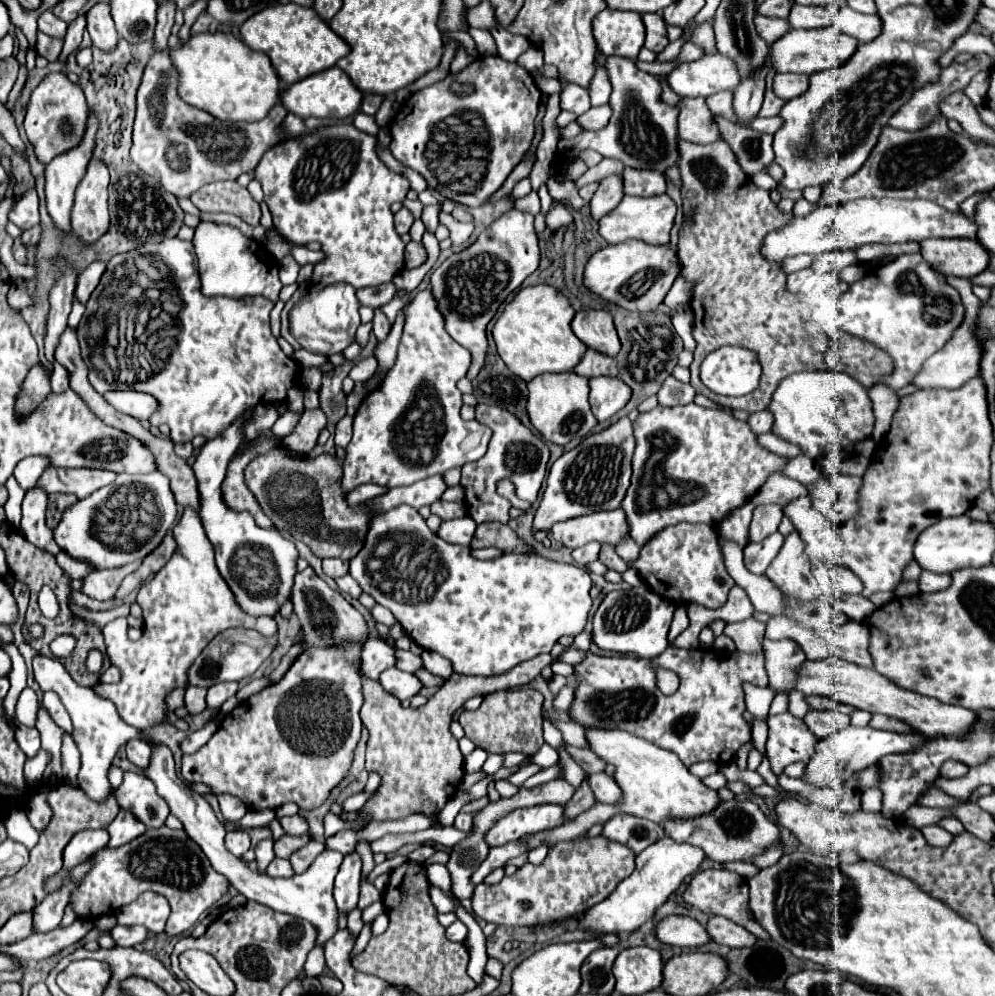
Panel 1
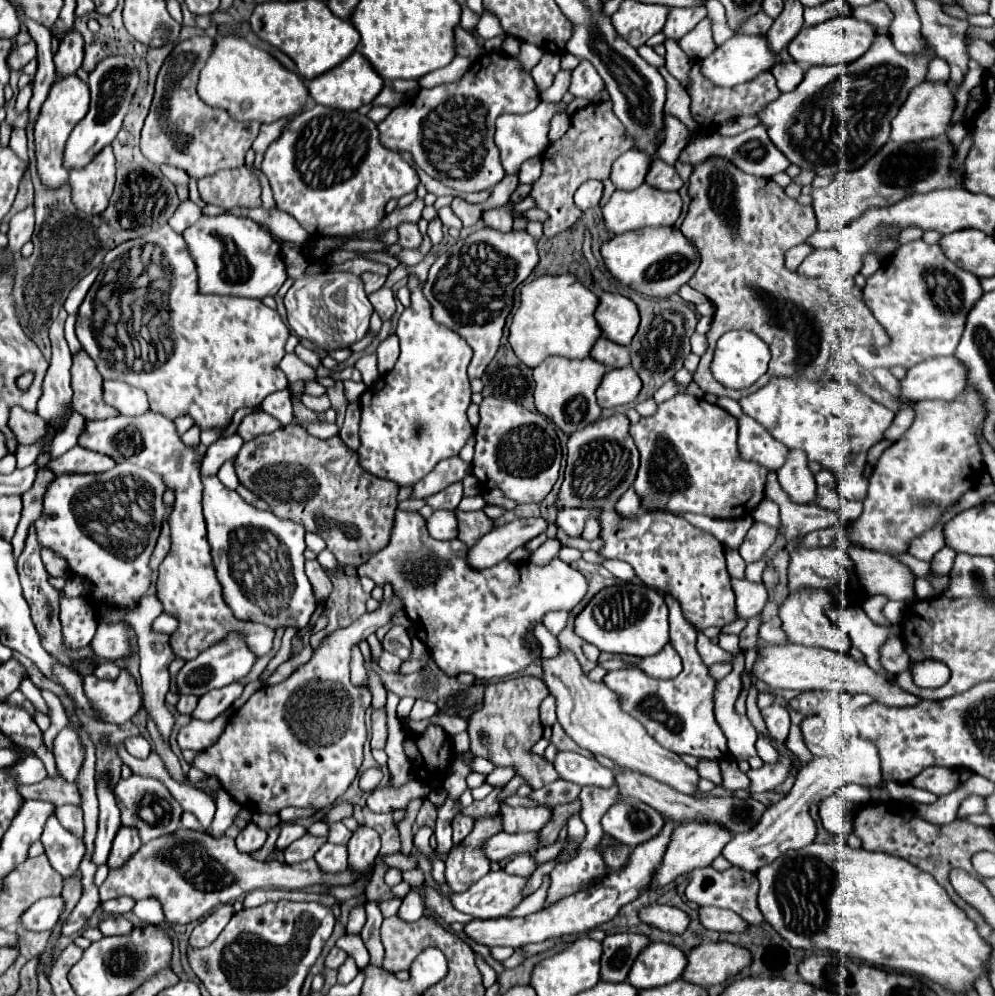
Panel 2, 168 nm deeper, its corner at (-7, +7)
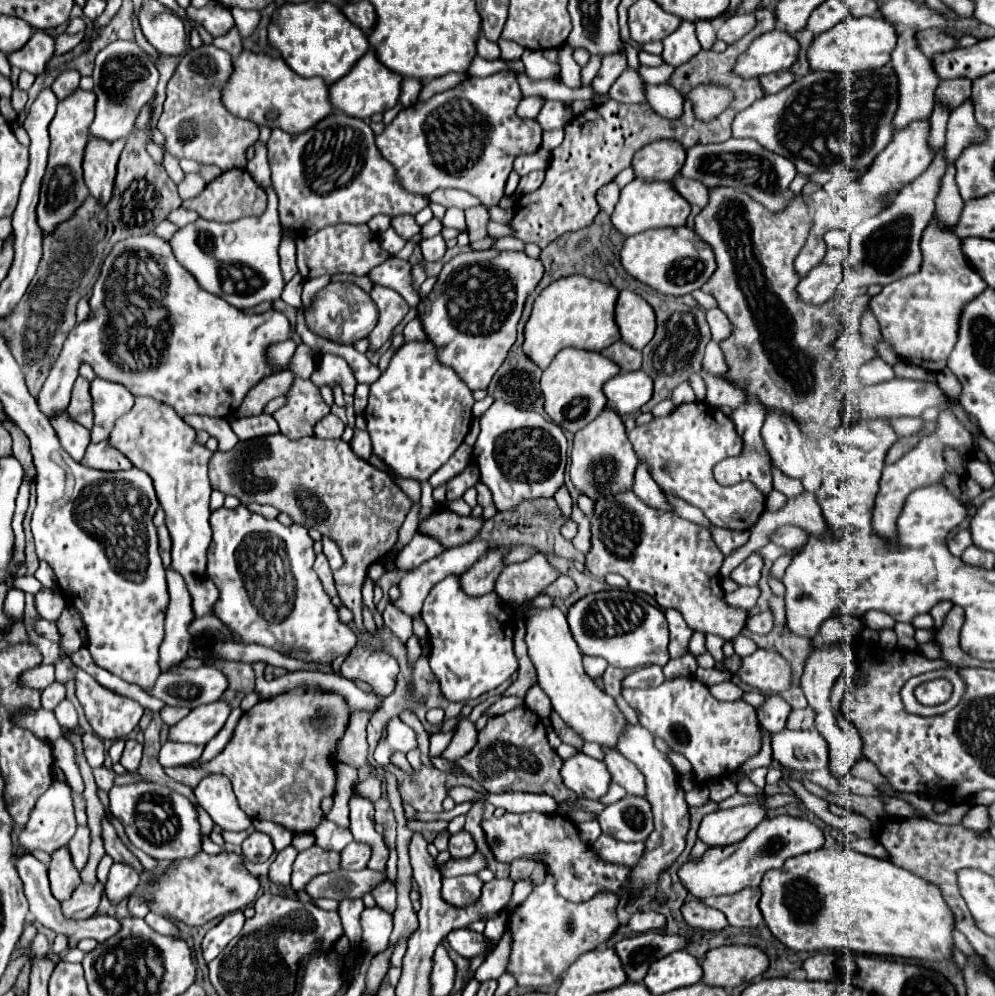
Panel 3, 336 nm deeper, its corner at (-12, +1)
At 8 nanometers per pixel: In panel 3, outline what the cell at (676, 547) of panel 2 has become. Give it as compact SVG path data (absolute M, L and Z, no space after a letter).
M632 490L598 498L590 526L592 548L586 554L586 568L592 576L606 576L610 572L624 576L632 592L652 596L662 610L678 610L692 630L718 634L726 640L742 632L748 612L722 602L724 592L718 572L724 554L714 544L706 526L684 520L672 512L656 510L644 504Z

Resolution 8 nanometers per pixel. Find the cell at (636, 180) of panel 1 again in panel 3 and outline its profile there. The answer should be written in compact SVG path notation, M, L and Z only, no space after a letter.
M678 176L674 180L674 188L690 202L696 204L700 208L704 208L708 204L708 188L704 184L700 184L698 180L690 180L690 178L682 178Z

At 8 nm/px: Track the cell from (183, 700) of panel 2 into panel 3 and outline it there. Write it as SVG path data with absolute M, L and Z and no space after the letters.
M165 706L160 711L160 716L165 724L173 726L178 723L182 718L186 717L190 713L190 709L186 707L173 707Z

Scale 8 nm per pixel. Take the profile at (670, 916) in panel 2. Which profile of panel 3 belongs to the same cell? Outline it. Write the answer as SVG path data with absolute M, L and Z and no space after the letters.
M642 910L642 912L636 912L630 916L628 920L628 928L632 932L648 932L648 930L660 930L662 926L666 924L664 916L660 912L654 912L654 910Z

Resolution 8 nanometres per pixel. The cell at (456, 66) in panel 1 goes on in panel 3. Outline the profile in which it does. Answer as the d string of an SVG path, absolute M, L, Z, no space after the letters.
M404 78L404 82L402 82L402 96L400 96L402 108L410 108L416 102L416 96L418 96L420 90L422 90L420 80L416 80L416 78Z

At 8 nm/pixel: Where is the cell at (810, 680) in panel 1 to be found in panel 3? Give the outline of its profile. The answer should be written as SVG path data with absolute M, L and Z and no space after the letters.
M762 648L742 658L738 678L762 694L780 694L792 684L792 672L786 658Z

